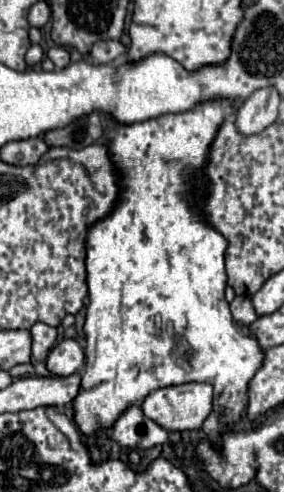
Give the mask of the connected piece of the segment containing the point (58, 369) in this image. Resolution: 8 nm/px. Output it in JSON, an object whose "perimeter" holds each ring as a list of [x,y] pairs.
{"perimeter":[[[64,339],[54,349],[50,349],[46,357],[46,367],[50,373],[58,377],[68,377],[76,371],[80,371],[84,363],[84,351],[74,339]]]}

